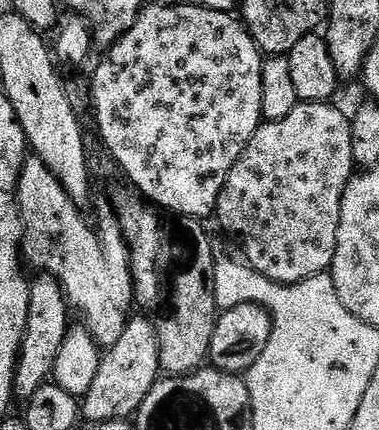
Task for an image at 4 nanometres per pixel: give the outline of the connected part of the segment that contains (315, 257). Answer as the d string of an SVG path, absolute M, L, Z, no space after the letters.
M299 101L298 106L292 108L292 112L288 112L288 116L284 116L284 120L276 120L275 122L263 121L262 125L259 126L252 136L252 140L248 140L248 144L244 148L244 152L236 160L232 172L228 172L228 180L218 197L218 209L216 211L219 228L228 237L235 238L242 245L243 256L241 255L241 257L244 259L245 265L251 266L251 268L263 274L268 280L283 284L303 282L317 274L325 274L333 267L334 257L336 256L336 236L340 228L340 208L344 200L346 185L356 173L354 157L352 156L353 139L348 114L345 114L342 110L337 110L334 104L330 102Z

